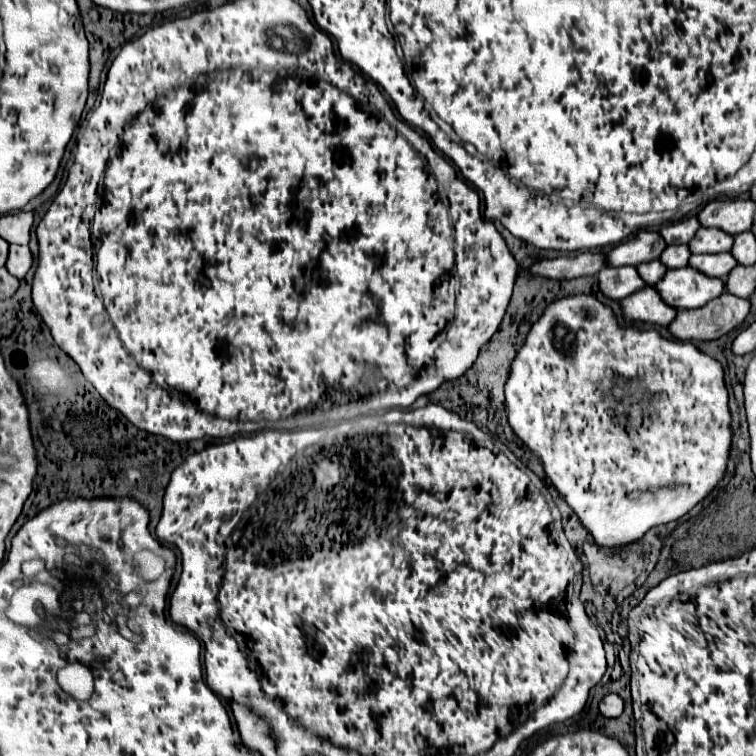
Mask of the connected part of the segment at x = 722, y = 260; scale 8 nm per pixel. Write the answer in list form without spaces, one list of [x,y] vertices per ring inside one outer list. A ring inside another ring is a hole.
[[[729,253],[723,255],[691,255],[687,267],[709,275],[709,277],[719,277],[725,279],[727,271],[731,271],[731,267],[735,267],[735,259],[731,259]]]

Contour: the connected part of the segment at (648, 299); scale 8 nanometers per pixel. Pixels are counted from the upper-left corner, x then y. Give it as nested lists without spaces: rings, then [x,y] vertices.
[[[643,287],[629,297],[619,301],[623,319],[629,323],[653,323],[653,325],[669,325],[677,315],[675,309],[669,309],[663,301],[659,301],[659,293],[653,287]]]

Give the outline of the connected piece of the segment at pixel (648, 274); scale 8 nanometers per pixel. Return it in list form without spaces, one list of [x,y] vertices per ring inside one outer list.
[[[659,261],[641,263],[641,265],[637,265],[635,269],[639,271],[641,279],[643,279],[647,285],[655,285],[655,283],[663,277],[663,271],[667,271],[667,269],[663,267],[663,263],[659,263]]]

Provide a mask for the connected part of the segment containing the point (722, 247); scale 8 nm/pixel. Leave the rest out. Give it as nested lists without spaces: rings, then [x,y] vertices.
[[[701,227],[687,247],[691,253],[723,253],[731,249],[731,243],[731,235],[723,235],[723,231]]]

